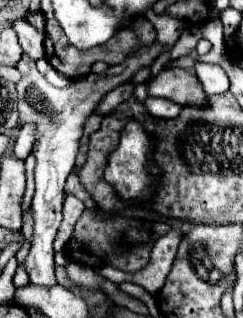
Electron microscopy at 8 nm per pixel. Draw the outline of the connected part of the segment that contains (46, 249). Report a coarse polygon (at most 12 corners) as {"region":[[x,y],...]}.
{"region":[[161,52],[53,88],[17,62],[19,122],[37,124],[29,282],[55,286],[53,238],[85,118]]}

